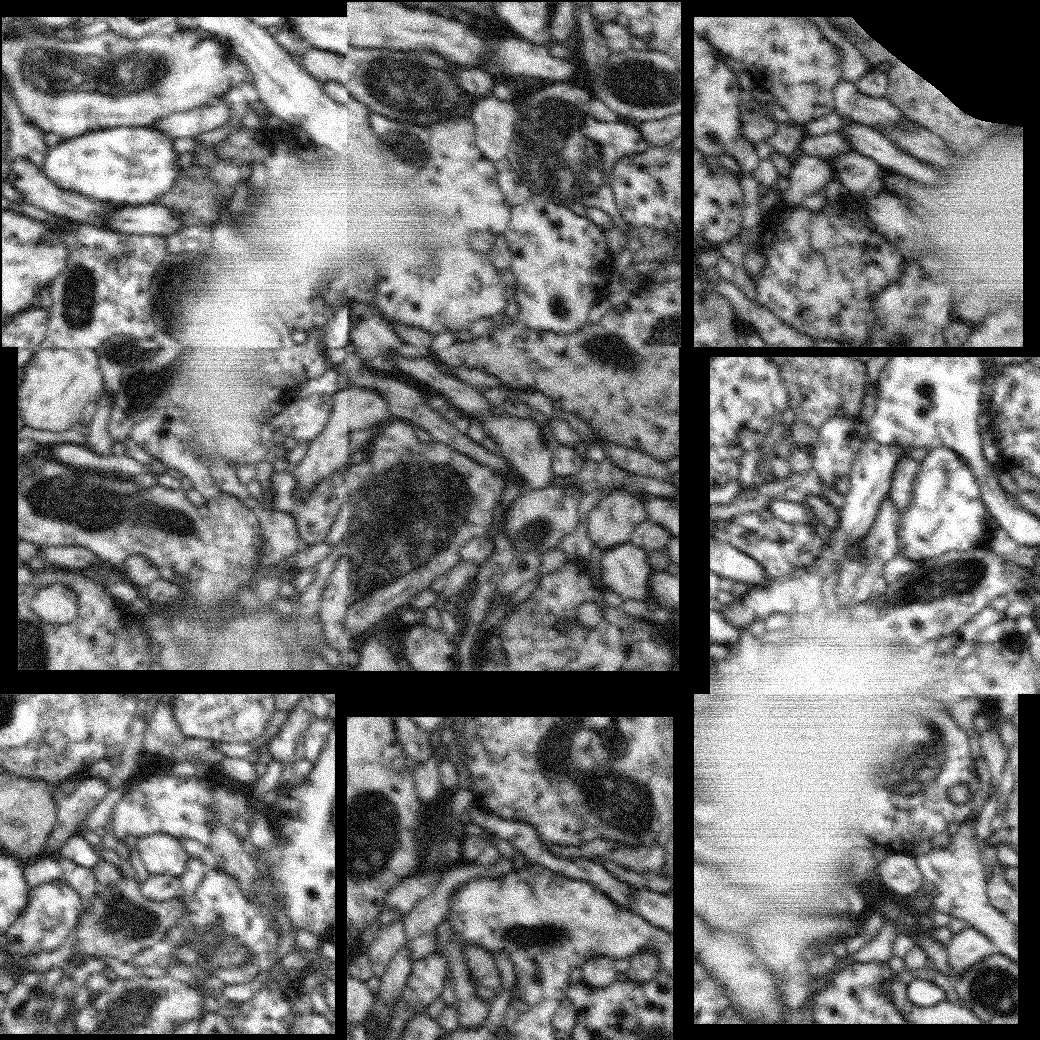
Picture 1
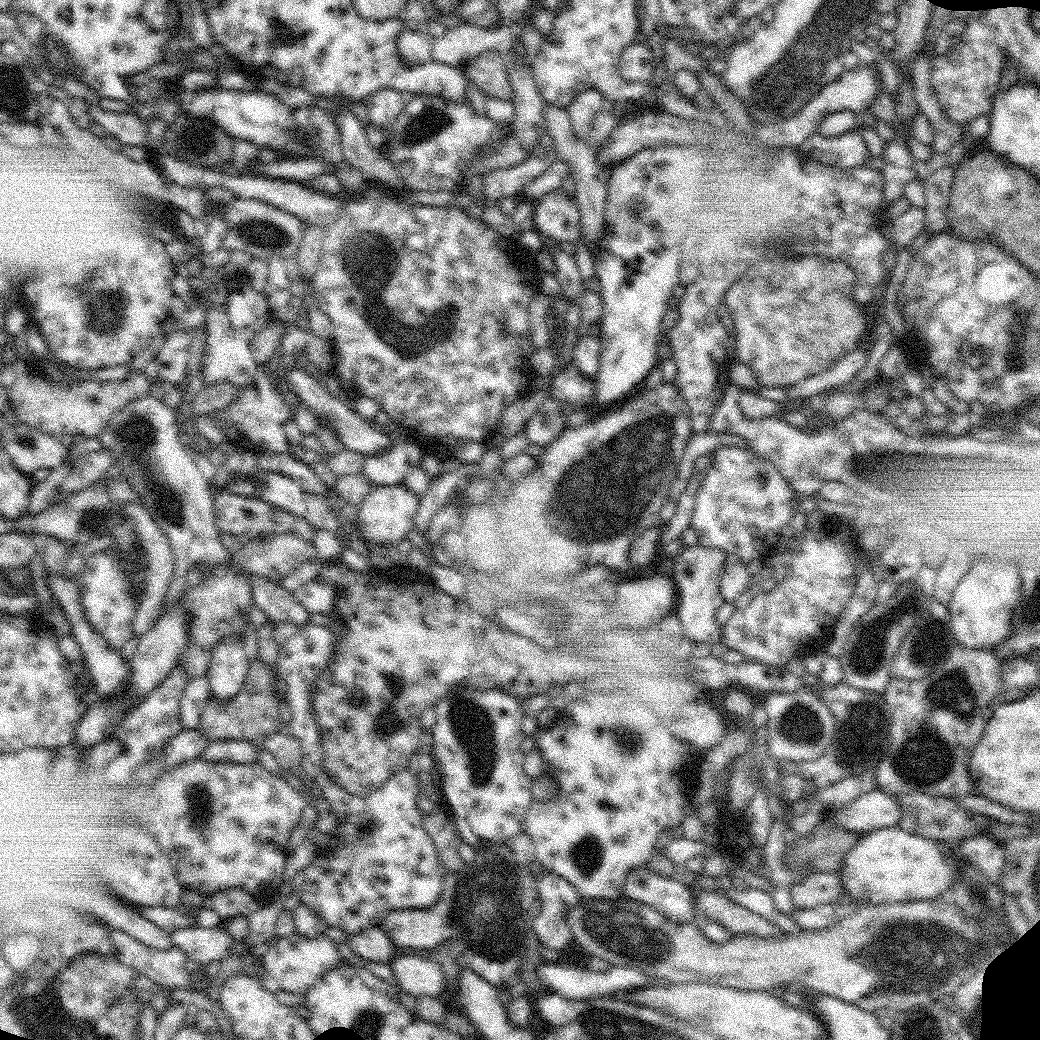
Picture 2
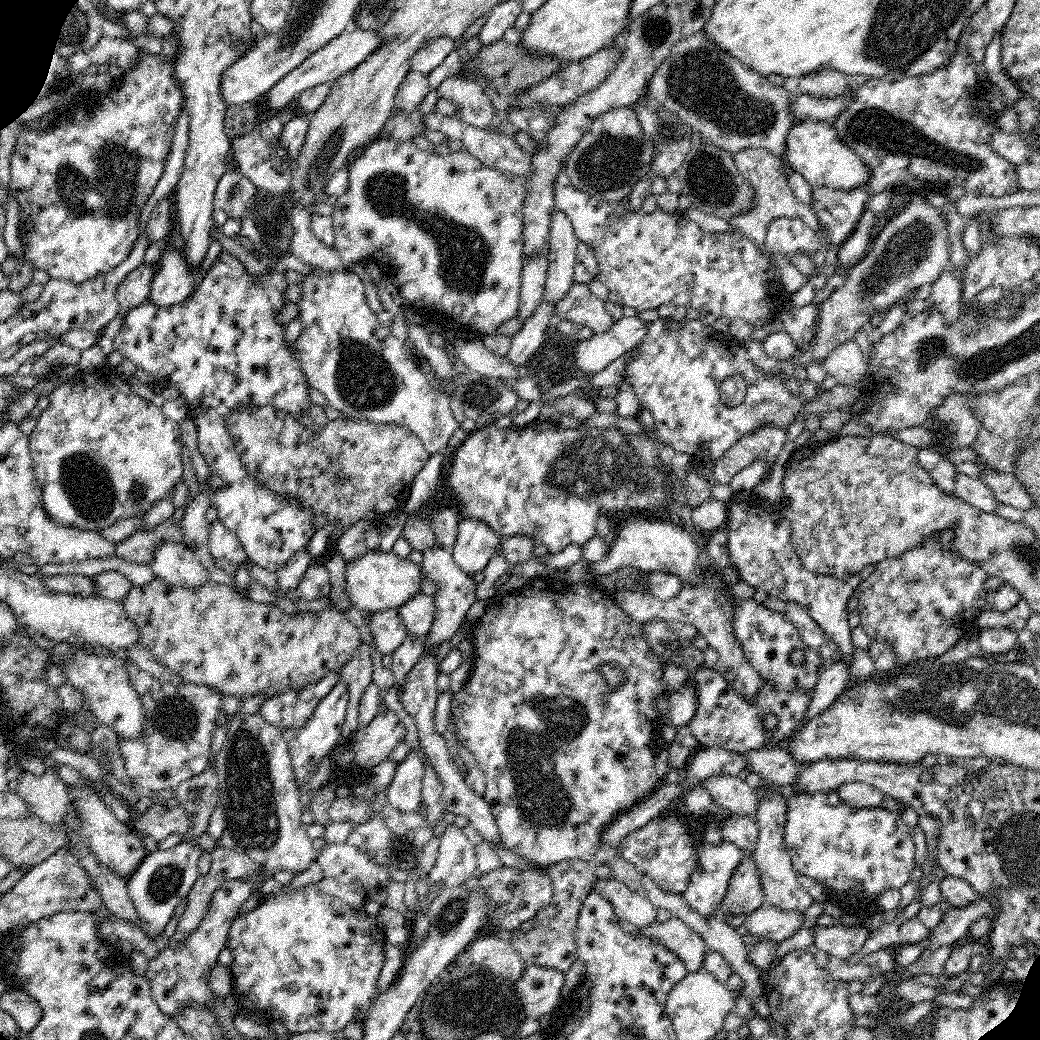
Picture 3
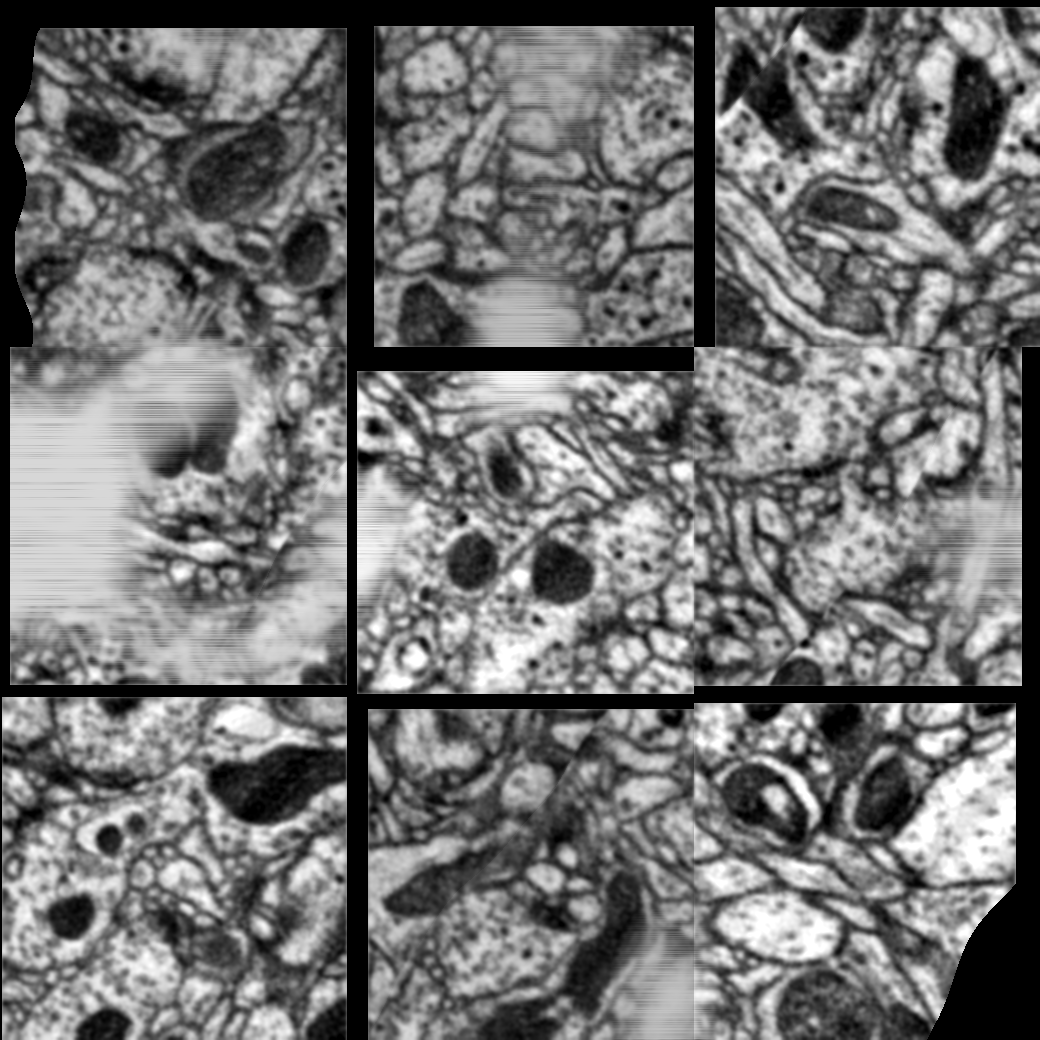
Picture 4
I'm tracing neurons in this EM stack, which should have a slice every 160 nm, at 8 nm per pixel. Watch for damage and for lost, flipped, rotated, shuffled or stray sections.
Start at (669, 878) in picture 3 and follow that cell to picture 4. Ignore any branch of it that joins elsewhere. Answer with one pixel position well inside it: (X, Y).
(479, 202)

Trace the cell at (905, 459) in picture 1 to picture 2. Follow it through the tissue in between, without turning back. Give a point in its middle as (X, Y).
(159, 571)

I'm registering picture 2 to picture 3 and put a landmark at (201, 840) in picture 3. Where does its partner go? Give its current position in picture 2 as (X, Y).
(81, 463)

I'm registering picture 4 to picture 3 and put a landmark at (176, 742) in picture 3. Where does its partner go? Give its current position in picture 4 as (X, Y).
(460, 538)

